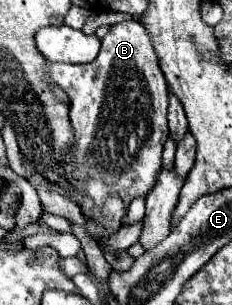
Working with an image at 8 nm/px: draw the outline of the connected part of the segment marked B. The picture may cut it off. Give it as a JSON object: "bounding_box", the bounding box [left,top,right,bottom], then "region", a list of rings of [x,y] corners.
{"bounding_box":[26,19,168,207],"region":[[[130,19],[118,25],[112,25],[108,35],[102,39],[100,55],[86,65],[66,65],[66,63],[48,63],[48,75],[70,99],[70,123],[74,131],[74,145],[64,159],[64,177],[72,183],[72,193],[64,187],[46,181],[38,171],[26,171],[30,183],[44,185],[48,191],[56,191],[62,197],[82,203],[88,195],[98,207],[106,201],[108,195],[116,193],[122,203],[130,205],[134,197],[146,197],[150,187],[154,187],[158,173],[162,169],[162,147],[168,139],[168,87],[166,79],[158,67],[158,57],[150,43],[146,29]]]}

